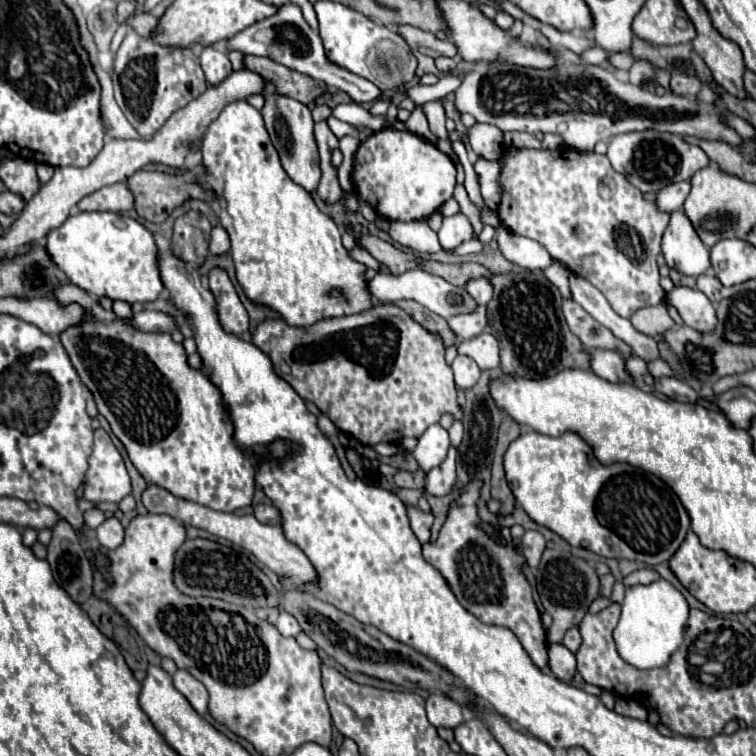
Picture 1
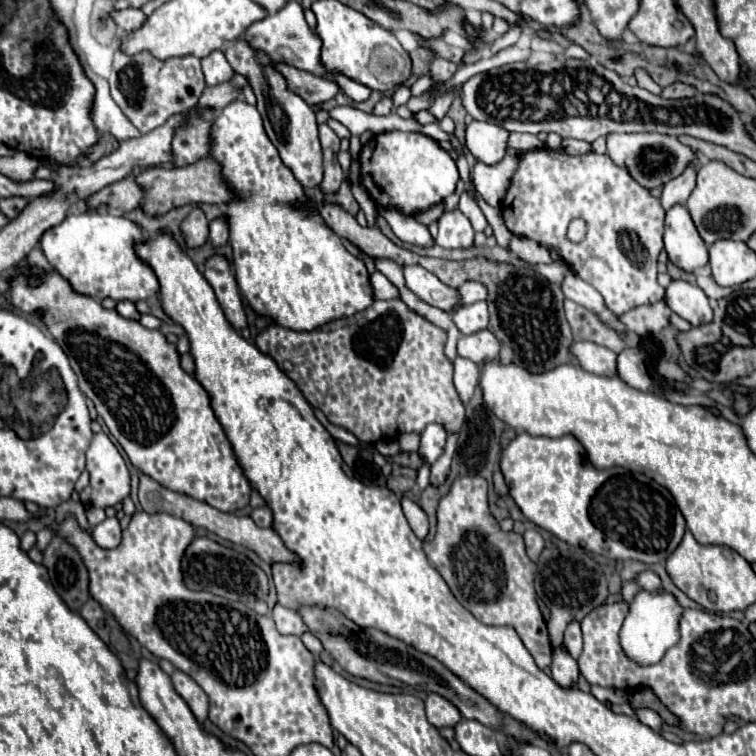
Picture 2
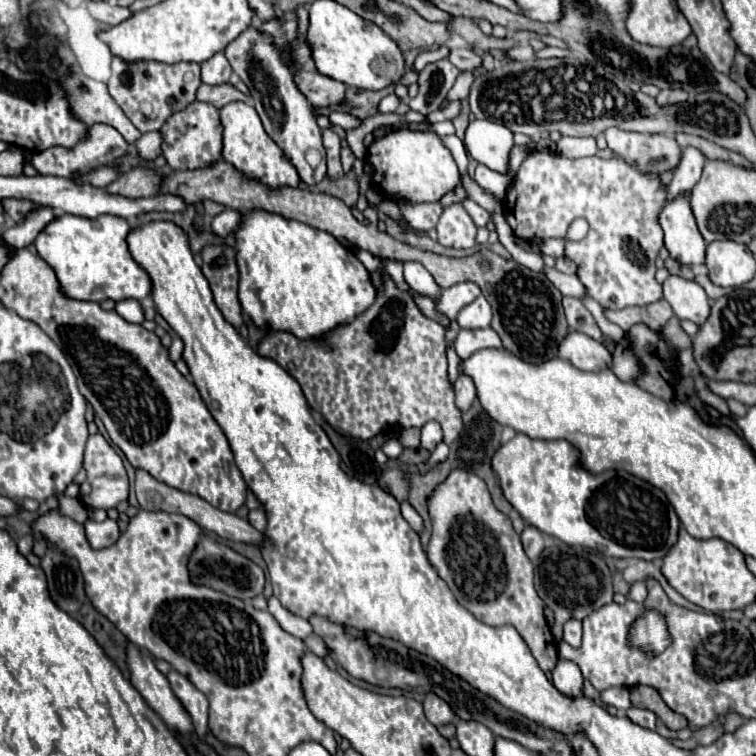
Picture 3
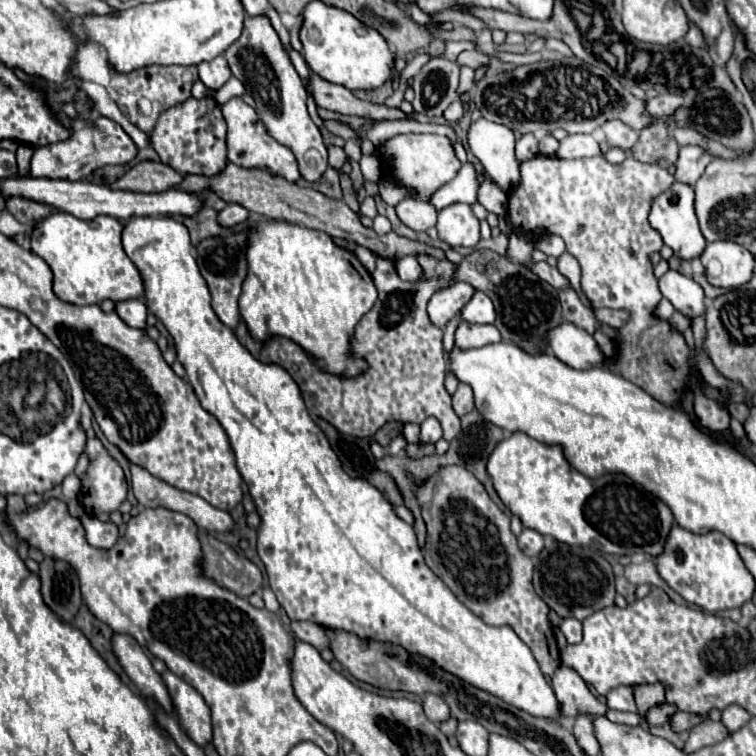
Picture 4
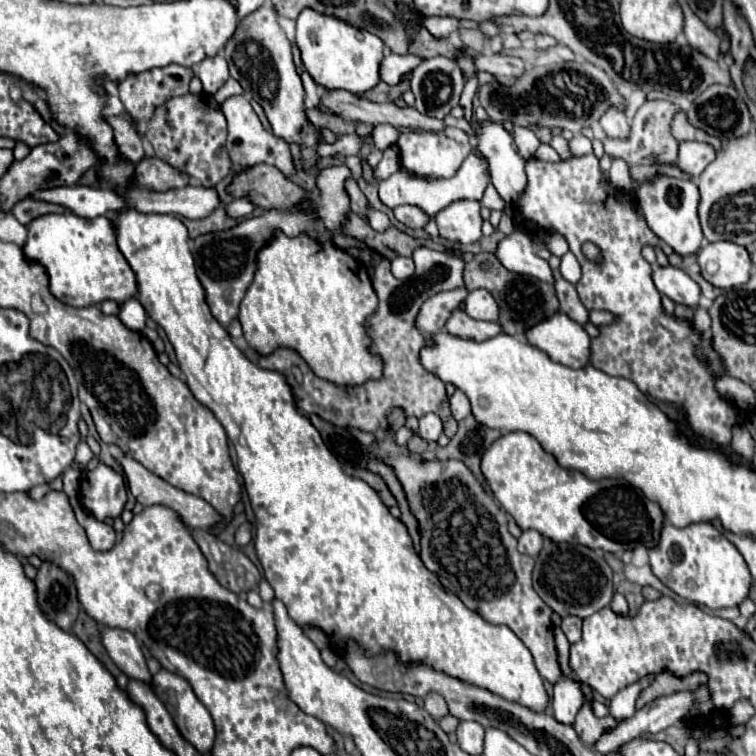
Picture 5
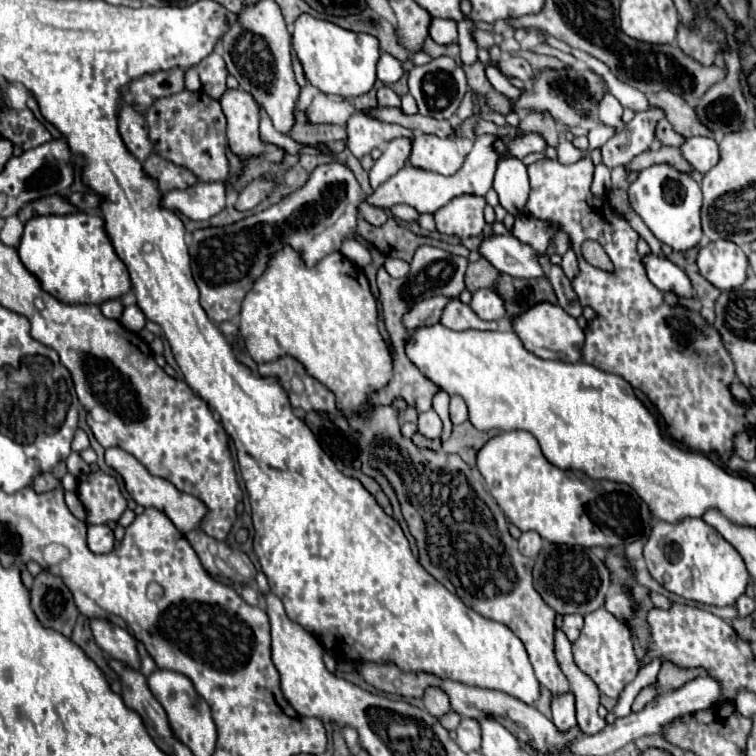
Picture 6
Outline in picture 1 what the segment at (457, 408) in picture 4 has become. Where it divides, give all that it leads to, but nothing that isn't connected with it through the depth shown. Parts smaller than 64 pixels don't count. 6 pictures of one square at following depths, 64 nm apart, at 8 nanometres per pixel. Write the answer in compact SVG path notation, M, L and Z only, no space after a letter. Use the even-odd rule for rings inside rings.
M456 356L454 364L452 364L452 372L454 372L454 380L462 390L468 390L470 386L474 386L474 382L480 378L480 368L478 364L468 358L468 356Z

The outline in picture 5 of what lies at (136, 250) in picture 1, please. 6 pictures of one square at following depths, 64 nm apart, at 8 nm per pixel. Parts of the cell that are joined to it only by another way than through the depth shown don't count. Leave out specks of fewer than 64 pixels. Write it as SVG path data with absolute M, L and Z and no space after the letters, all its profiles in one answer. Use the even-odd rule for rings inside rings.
M62 212L36 218L28 226L24 254L44 264L50 276L50 292L64 304L92 306L110 298L122 304L138 294L136 274L118 250L114 224L106 216L86 220L72 212Z

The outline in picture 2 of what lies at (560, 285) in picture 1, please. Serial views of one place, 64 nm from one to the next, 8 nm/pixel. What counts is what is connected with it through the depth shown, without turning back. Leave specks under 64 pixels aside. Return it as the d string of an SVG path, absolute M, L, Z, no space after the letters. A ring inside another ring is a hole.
M554 260L550 266L534 266L534 270L538 270L538 274L546 276L554 284L560 284L564 276L570 272L570 268L562 260Z

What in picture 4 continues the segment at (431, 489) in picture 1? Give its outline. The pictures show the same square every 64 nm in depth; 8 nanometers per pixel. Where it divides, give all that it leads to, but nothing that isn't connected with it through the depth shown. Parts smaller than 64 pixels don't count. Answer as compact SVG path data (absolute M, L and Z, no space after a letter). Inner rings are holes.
M426 254L418 256L418 260L422 262L422 268L424 268L424 280L414 282L414 284L402 282L388 258L378 258L378 262L376 262L372 280L378 290L378 300L372 306L372 310L362 316L362 320L356 324L354 334L350 336L352 356L364 358L368 364L368 370L364 370L362 374L348 378L348 376L324 372L324 370L320 370L320 366L316 366L314 358L308 356L306 350L302 350L302 346L298 346L296 342L292 342L288 338L280 338L280 336L272 336L268 342L264 342L264 346L258 354L258 358L262 362L280 364L284 370L288 370L288 374L292 378L294 378L294 364L296 364L296 384L302 390L308 412L324 418L342 434L348 434L354 438L370 438L386 422L422 424L428 416L438 418L438 422L442 424L443 438L446 438L448 442L462 431L460 418L452 410L452 396L444 388L446 358L444 358L444 350L442 350L442 330L438 326L426 326L426 302L438 288L446 288L446 286L454 284L454 280L452 280L454 264L450 260L436 260Z

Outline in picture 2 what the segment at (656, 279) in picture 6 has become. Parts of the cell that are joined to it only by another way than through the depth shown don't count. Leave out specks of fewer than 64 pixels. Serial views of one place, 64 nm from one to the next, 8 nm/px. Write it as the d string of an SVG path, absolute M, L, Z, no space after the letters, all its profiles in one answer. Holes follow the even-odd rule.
M674 280L666 288L666 304L692 326L702 326L712 322L712 308L708 296L684 280Z

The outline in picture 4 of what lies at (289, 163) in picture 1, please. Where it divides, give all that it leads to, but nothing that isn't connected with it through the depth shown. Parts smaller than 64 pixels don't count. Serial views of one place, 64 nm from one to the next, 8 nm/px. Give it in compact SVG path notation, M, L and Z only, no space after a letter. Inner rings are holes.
M248 16L246 22L244 22L242 36L226 48L224 58L228 60L232 74L244 84L246 92L254 98L256 112L258 112L260 120L264 122L268 134L276 142L290 148L292 154L296 156L302 178L308 180L308 182L320 180L326 166L328 166L324 138L322 138L322 132L312 122L312 118L306 110L308 94L302 86L298 72L294 70L294 66L288 58L288 54L284 52L282 42L280 42L276 30L272 28L270 20L264 18L264 16L254 16L254 18ZM310 150L318 152L318 158L314 158L312 162L306 160Z

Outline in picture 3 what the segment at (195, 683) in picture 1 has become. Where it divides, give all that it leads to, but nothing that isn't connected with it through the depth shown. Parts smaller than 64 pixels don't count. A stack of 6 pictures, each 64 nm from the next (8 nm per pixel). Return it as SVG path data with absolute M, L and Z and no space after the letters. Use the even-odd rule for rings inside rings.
M172 670L168 674L168 680L170 680L174 694L178 696L178 700L184 704L184 708L192 716L192 722L194 722L194 728L198 730L198 736L204 738L204 734L208 730L208 698L186 676L182 676L176 670Z

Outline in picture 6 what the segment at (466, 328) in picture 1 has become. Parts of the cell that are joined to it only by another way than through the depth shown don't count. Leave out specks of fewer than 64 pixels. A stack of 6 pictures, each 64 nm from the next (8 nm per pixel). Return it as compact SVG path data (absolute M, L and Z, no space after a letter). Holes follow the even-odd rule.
M486 288L476 290L472 294L472 300L468 306L482 320L500 320L506 316L504 306L502 306L502 298L498 298L498 294L494 294L492 290L486 290Z

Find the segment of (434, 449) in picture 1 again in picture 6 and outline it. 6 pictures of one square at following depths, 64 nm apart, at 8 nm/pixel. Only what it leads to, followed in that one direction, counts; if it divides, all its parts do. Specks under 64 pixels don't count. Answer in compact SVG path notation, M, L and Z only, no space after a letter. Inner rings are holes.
M428 410L428 412L422 412L418 416L418 432L426 438L440 438L440 432L442 432L442 420L440 416L434 412L434 410Z

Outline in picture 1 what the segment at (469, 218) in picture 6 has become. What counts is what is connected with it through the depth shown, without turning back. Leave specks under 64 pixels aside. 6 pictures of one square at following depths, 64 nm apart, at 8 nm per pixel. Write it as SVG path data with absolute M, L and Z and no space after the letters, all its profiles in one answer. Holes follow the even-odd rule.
M464 214L444 218L442 228L438 230L438 238L440 238L440 244L444 250L452 250L452 248L460 246L462 242L468 242L472 238L470 220Z

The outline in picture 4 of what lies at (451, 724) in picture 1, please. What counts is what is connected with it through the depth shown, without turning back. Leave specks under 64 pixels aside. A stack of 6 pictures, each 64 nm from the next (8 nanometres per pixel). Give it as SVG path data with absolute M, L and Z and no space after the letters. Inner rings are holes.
M426 694L422 706L424 706L428 720L432 720L434 724L440 724L440 722L450 718L450 708L442 700L442 696L438 696L438 694Z

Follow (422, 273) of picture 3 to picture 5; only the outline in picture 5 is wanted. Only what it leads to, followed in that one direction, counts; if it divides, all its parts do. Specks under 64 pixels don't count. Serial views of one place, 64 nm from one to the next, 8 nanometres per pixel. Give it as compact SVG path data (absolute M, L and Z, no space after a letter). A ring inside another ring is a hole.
M394 258L392 260L392 272L400 280L410 278L414 274L414 260L412 258Z

